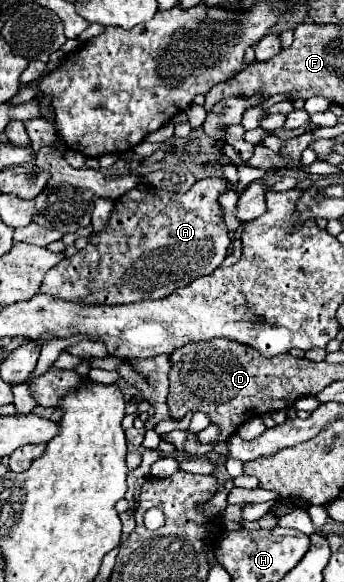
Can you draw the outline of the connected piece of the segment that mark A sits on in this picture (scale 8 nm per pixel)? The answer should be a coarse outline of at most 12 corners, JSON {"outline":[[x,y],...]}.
{"outline":[[223,177],[139,185],[39,293],[165,299],[227,257]]}

